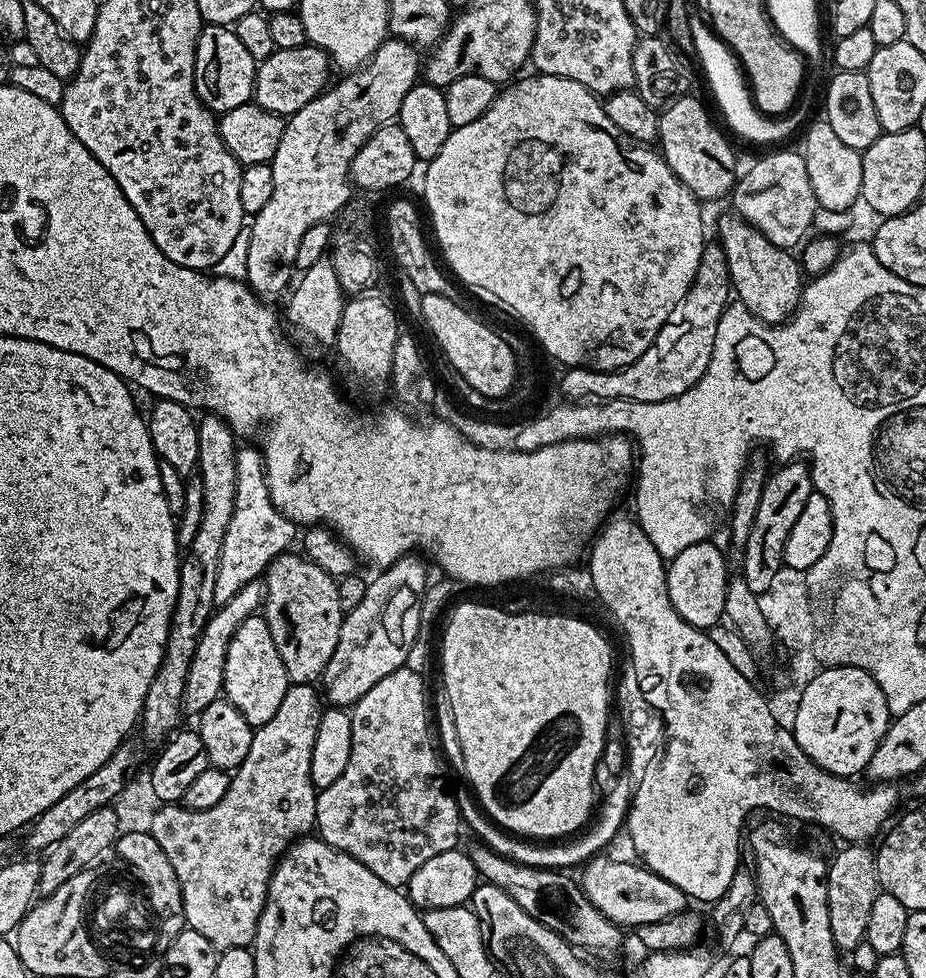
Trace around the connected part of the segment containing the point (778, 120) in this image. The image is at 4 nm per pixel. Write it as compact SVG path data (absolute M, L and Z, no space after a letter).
M694 14L691 18L690 30L694 39L695 59L702 62L702 70L712 96L727 124L740 137L756 144L770 144L788 137L796 130L798 132L809 121L814 104L812 89L808 87L803 89L794 111L783 116L771 117L756 106L740 61L725 41L709 26L709 23L702 16L700 18L698 14Z

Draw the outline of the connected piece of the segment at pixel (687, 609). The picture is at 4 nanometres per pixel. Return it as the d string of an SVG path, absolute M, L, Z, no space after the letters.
M708 540L698 542L694 546L690 546L689 549L682 550L682 554L678 554L666 564L668 569L666 590L670 594L670 602L674 606L674 610L678 610L678 614L682 614L682 618L686 618L686 622L690 622L690 626L705 630L709 630L725 619L724 607L726 606L727 584L730 577L728 564L724 561L719 546L712 543Z

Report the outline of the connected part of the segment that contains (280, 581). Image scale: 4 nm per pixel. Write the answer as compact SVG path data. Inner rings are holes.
M287 550L268 564L262 576L262 615L270 626L270 638L278 646L282 666L293 684L316 684L323 677L326 662L338 646L338 630L346 613L338 602L338 580L307 555L295 556Z

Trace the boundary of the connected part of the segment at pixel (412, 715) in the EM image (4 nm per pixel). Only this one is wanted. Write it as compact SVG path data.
M405 666L362 694L359 702L350 709L350 762L346 762L346 770L342 770L332 785L319 789L316 794L315 831L319 839L334 846L334 850L350 854L350 858L358 858L366 870L371 870L391 888L398 889L403 889L410 874L429 858L434 858L434 854L442 854L461 843L459 806L440 773L442 760L430 727L430 696L426 688L424 692L424 679L421 673Z

